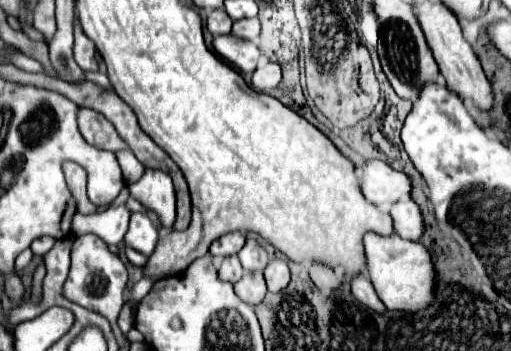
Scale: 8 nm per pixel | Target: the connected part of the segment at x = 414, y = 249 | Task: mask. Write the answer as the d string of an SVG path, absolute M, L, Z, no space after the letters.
M370 231L364 235L364 251L368 277L386 309L416 313L428 305L434 291L434 267L428 249L422 247L422 243L406 241L396 233L384 237Z

